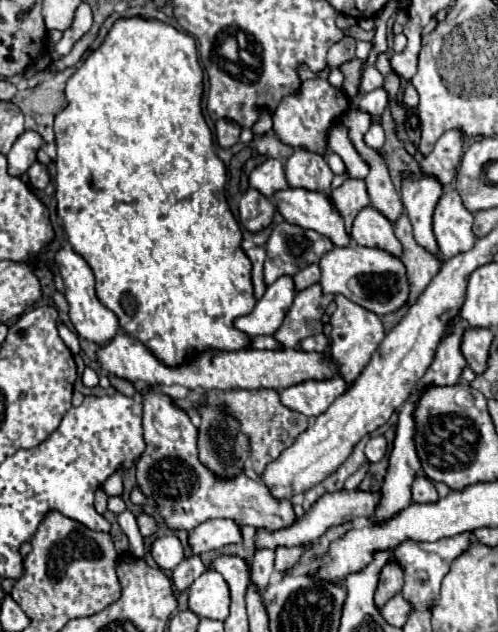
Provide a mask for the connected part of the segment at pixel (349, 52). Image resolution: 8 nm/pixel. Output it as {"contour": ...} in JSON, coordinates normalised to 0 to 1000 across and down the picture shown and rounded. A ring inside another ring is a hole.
{"contour":[[[689,59],[657,84],[661,106],[681,106],[685,100],[705,97],[705,93],[713,93],[713,62],[709,59]]]}

